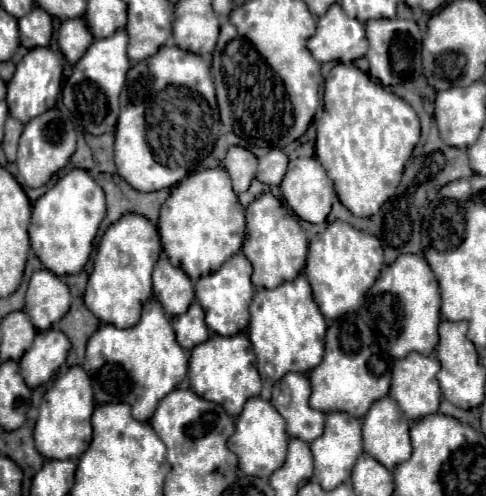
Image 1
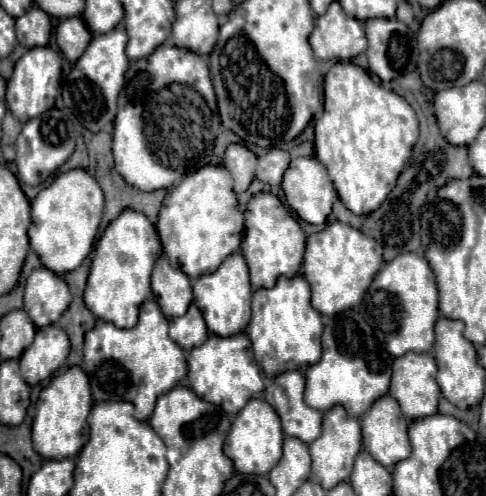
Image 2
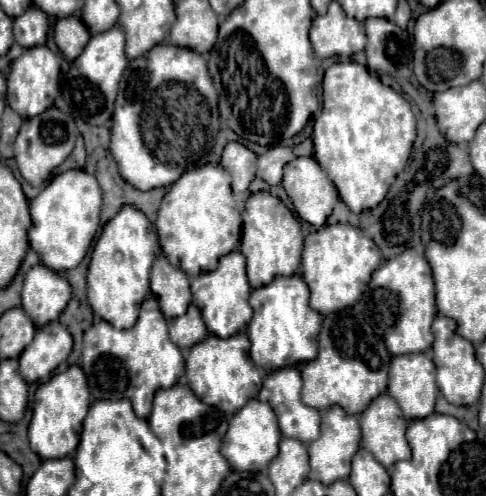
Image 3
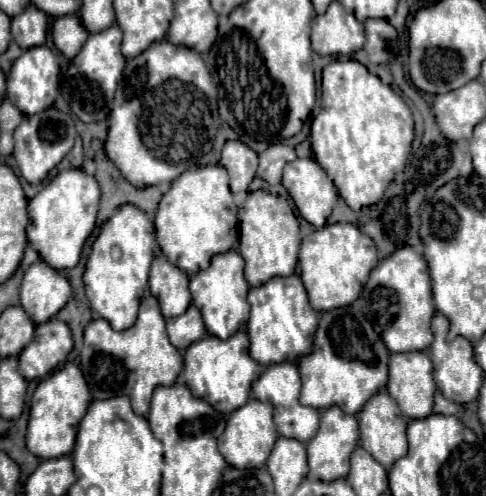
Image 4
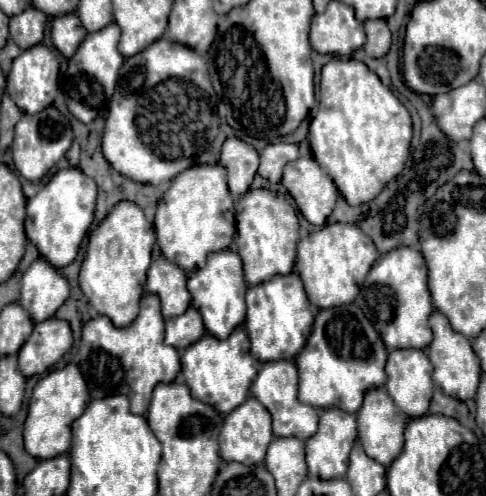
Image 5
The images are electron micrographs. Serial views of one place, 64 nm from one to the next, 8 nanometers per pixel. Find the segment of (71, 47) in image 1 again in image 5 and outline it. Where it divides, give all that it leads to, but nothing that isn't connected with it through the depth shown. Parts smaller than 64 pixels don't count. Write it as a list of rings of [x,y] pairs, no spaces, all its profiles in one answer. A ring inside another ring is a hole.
[[[72,12],[68,16],[58,16],[52,20],[52,42],[54,46],[66,56],[72,58],[76,48],[82,44],[84,36],[88,32],[84,32],[84,26],[80,24],[80,18]]]

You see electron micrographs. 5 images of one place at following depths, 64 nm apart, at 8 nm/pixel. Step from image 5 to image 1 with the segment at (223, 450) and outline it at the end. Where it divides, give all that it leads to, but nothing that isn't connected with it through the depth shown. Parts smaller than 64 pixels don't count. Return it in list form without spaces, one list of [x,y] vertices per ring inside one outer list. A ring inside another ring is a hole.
[[[254,396],[246,402],[242,414],[236,418],[236,432],[228,440],[228,448],[240,458],[240,470],[248,476],[260,476],[268,480],[280,464],[284,464],[284,456],[288,450],[288,434],[284,418],[276,412],[276,408],[262,400],[260,396]]]

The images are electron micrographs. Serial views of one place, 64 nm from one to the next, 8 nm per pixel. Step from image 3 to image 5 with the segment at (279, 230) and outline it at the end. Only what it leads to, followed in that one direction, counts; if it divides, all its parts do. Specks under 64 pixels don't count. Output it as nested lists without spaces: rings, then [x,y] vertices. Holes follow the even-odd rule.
[[[248,190],[236,204],[236,246],[244,262],[244,278],[250,286],[262,284],[276,274],[288,274],[294,268],[298,244],[298,216],[292,204],[270,190]]]

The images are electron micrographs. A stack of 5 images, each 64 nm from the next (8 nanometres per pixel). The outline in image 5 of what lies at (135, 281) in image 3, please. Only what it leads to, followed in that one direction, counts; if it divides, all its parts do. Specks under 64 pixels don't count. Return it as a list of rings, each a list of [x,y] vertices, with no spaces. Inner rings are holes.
[[[118,202],[114,210],[90,234],[86,258],[80,270],[80,288],[90,306],[98,314],[108,316],[116,328],[126,328],[136,318],[154,242],[154,226],[144,216],[142,208],[134,202]]]

